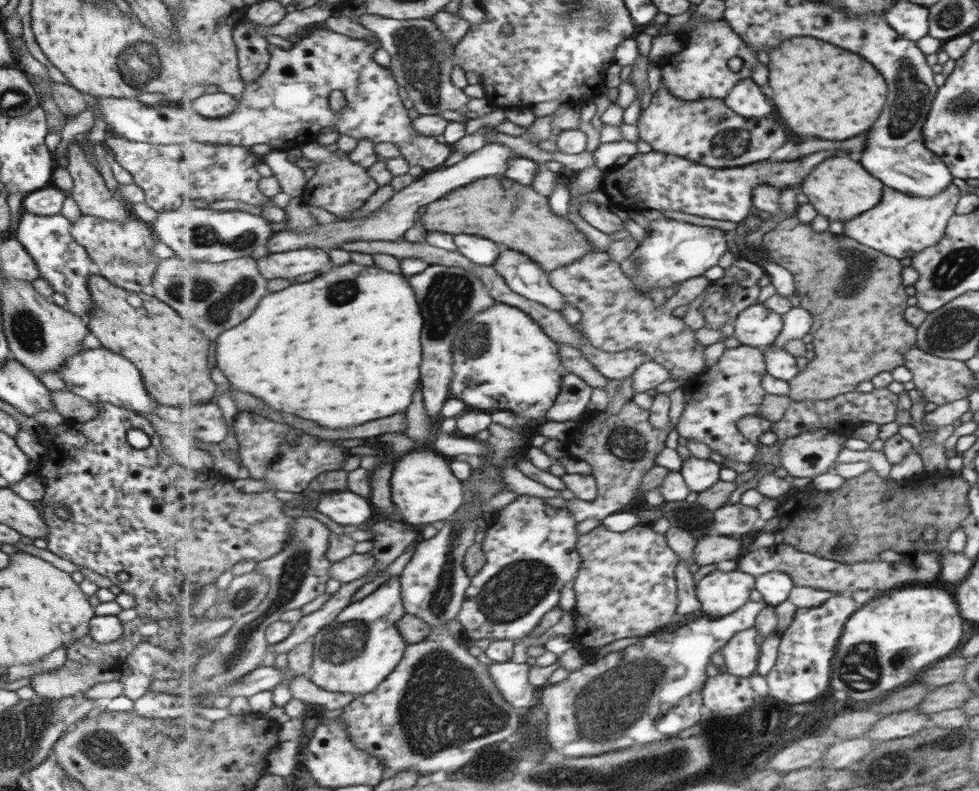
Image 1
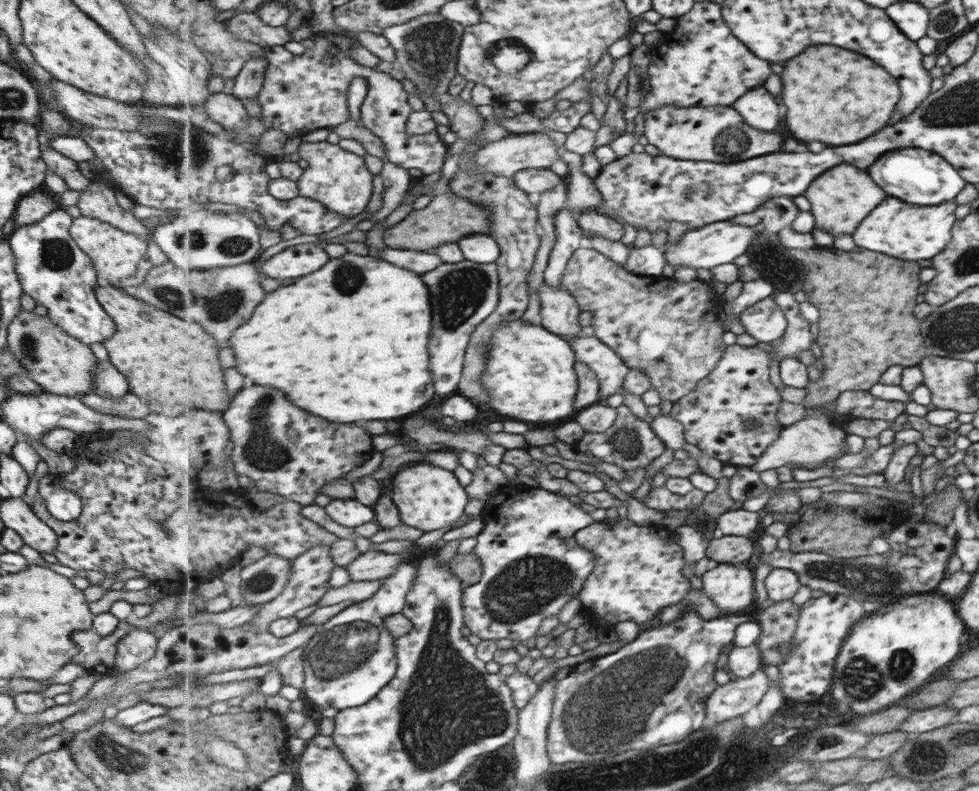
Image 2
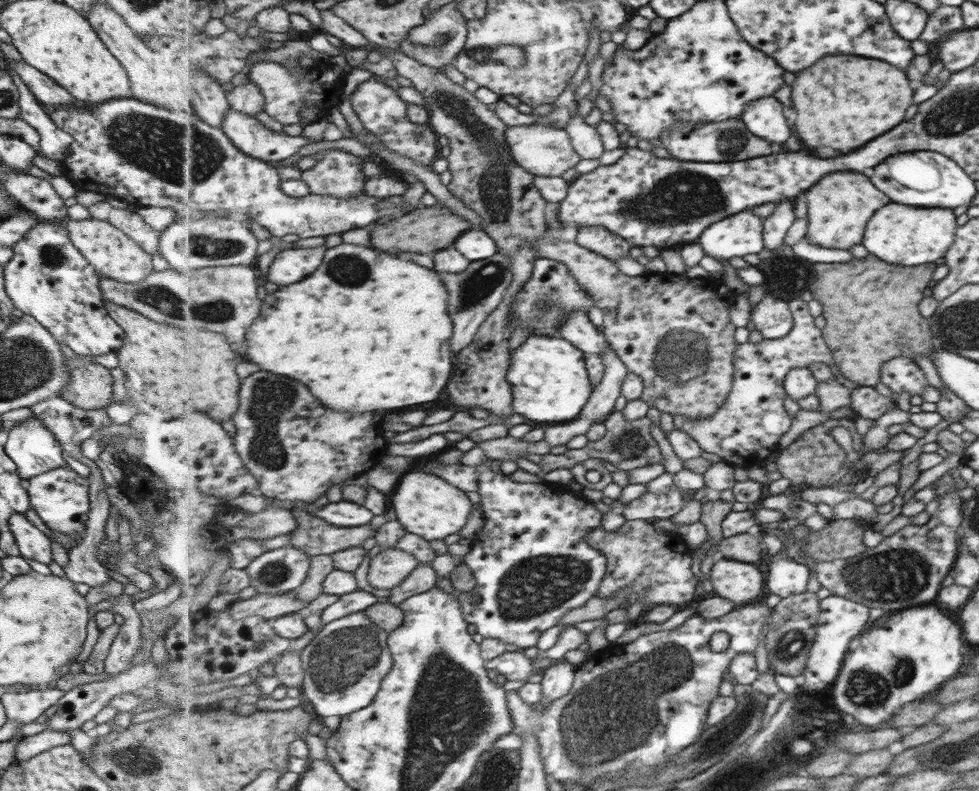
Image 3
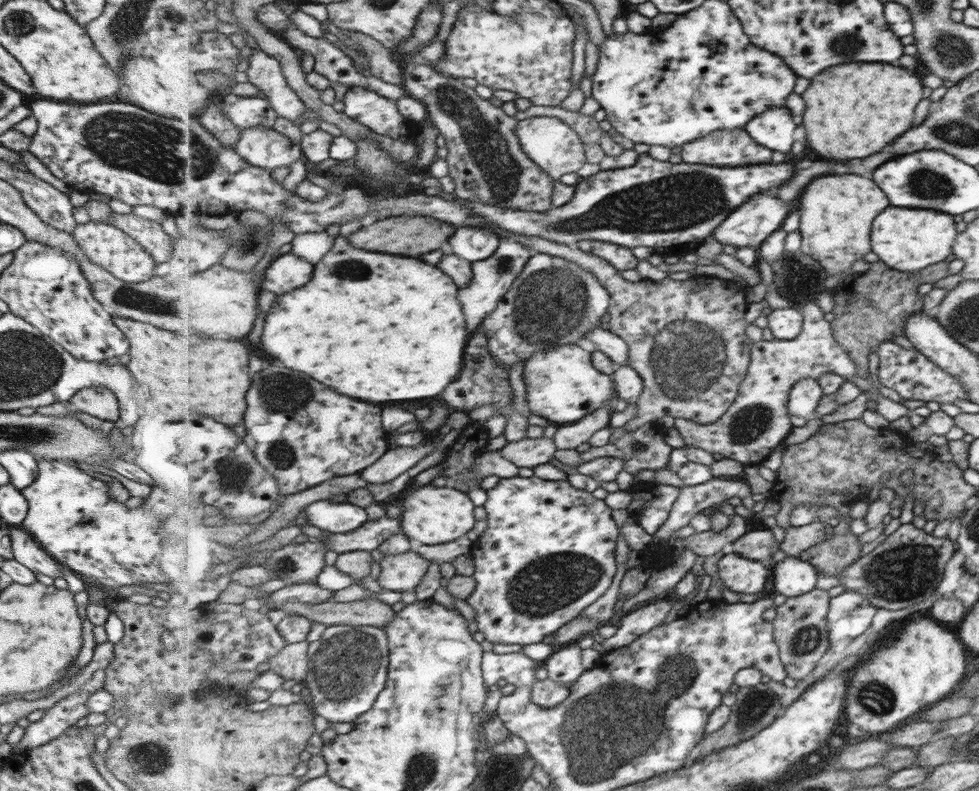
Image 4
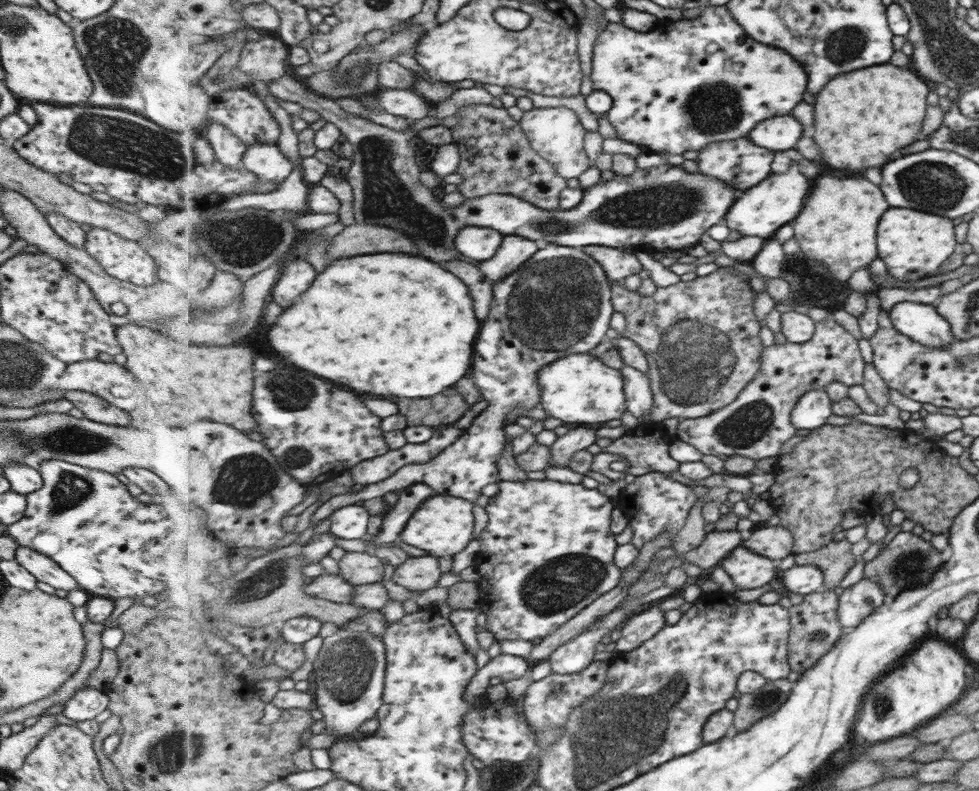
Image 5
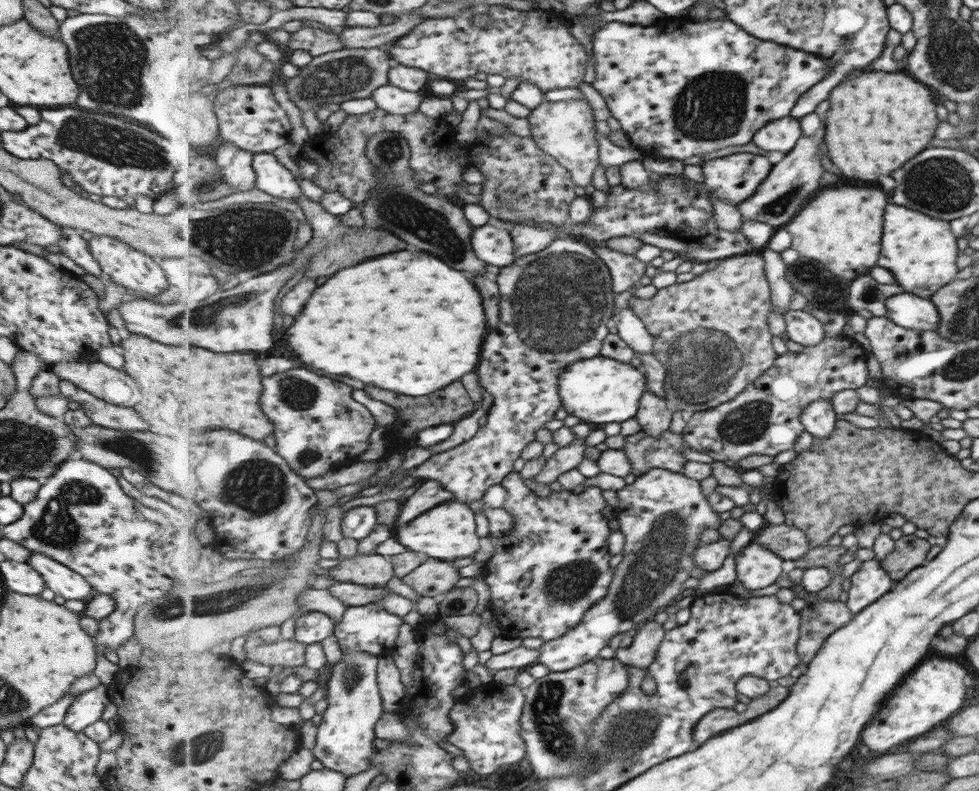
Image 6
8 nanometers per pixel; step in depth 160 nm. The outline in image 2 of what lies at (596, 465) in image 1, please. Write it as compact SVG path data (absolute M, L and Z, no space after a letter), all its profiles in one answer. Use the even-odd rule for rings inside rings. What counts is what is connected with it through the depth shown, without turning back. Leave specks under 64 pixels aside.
M621 404L617 408L614 423L606 431L587 433L575 447L587 456L595 456L606 463L620 466L626 472L626 480L619 481L620 487L624 489L625 494L632 497L645 478L644 469L665 452L665 445L653 432L649 421L639 418L627 405Z

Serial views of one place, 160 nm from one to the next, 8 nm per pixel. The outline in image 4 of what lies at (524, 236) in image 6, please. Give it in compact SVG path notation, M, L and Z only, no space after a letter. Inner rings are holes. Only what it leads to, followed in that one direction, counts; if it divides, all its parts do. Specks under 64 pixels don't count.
M503 238L500 240L499 248L493 256L472 263L473 282L467 288L459 290L459 298L463 302L463 312L467 316L467 328L471 332L481 328L485 319L497 308L499 301L511 290L514 280L519 278L527 261L535 254L535 251L525 246L522 242Z

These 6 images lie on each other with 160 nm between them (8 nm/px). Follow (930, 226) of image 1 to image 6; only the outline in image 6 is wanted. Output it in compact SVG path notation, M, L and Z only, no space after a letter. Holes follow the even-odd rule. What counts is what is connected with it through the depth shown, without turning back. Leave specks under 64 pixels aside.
M889 204L887 232L883 232L883 256L879 256L877 266L887 268L895 276L897 284L905 288L905 292L929 298L949 280L953 281L957 272L955 236L951 234L947 223L897 204Z

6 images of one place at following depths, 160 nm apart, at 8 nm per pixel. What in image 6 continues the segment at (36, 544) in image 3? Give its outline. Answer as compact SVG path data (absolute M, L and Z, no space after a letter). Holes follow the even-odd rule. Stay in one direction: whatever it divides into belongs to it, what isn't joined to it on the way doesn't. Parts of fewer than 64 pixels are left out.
M33 553L26 563L43 578L46 588L65 601L80 600L85 603L95 594L83 577L47 556Z

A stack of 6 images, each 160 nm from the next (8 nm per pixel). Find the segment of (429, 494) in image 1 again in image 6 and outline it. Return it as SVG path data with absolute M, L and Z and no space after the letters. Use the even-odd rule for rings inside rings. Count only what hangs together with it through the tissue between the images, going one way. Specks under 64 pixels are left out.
M451 500L425 512L423 516L415 518L411 524L396 529L398 542L414 552L425 552L430 558L442 561L455 562L461 558L473 558L481 546L481 537L478 535L476 513L469 508L468 503Z

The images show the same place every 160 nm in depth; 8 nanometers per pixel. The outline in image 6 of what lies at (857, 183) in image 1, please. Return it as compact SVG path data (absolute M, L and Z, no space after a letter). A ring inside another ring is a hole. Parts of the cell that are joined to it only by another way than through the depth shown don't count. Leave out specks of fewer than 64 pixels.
M827 188L785 228L792 236L791 246L796 251L799 250L807 258L821 260L833 274L853 280L867 268L875 266L879 258L881 216L885 206L887 198L877 188Z

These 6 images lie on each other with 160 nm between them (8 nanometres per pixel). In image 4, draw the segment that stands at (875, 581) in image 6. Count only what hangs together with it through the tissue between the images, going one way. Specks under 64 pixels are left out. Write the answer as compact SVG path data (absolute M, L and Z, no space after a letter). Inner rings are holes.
M844 591L833 597L828 616L830 640L839 642L859 636L875 616L875 606L858 592Z

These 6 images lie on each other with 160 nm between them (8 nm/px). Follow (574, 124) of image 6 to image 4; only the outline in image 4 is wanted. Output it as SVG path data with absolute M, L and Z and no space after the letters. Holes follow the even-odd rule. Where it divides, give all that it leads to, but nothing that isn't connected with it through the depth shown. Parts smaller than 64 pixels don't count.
M552 116L527 118L518 121L518 136L523 150L534 160L549 176L555 179L577 172L588 162L585 144L575 130L565 124L563 120Z

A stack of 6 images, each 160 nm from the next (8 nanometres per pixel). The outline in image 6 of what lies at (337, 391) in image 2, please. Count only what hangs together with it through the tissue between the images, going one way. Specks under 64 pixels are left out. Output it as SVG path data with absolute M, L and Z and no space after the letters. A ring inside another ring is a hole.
M405 250L365 260L331 276L315 290L307 308L287 330L287 344L305 364L327 374L351 376L407 396L427 396L476 370L482 359L481 340L485 340L485 334L483 298L475 284L437 256Z

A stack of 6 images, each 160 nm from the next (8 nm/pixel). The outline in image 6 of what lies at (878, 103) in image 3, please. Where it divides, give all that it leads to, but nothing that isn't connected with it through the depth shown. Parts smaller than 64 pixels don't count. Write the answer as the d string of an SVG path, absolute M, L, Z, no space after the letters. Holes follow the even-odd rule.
M863 72L853 80L845 80L835 92L831 92L829 114L831 116L825 120L829 154L847 178L859 180L875 180L879 174L889 176L889 172L925 148L937 124L931 92L903 72Z

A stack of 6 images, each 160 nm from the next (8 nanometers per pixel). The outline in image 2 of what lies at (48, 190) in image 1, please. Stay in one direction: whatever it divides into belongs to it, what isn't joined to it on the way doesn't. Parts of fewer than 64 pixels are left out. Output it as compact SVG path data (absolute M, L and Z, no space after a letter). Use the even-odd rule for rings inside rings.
M37 191L23 197L17 202L14 214L11 216L14 220L13 228L16 229L18 226L33 224L41 220L46 214L57 208L54 198L49 198Z

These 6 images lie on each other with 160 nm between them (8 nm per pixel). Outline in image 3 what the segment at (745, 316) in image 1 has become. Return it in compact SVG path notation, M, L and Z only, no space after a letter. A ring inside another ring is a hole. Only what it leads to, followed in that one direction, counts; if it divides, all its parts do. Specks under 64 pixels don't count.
M765 294L764 298L752 308L751 315L750 320L756 330L769 340L789 335L794 327L790 304L784 300L777 300L769 294Z

